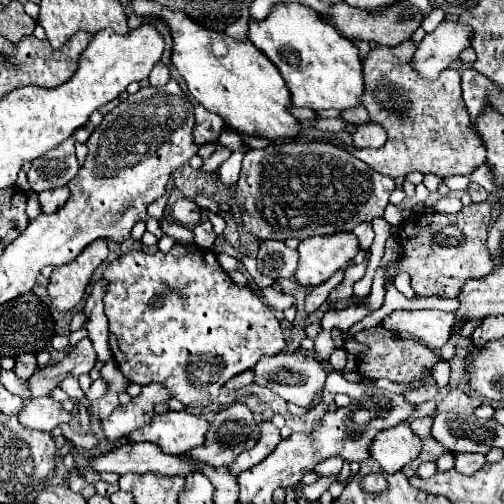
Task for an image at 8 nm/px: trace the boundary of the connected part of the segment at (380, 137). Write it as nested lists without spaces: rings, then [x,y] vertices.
[[[377,123],[359,125],[353,133],[353,147],[365,149],[365,147],[383,147],[387,141],[387,133]]]

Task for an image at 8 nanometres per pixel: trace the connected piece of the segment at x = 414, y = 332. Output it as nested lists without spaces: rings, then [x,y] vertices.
[[[395,309],[381,321],[381,327],[387,331],[419,337],[435,349],[441,349],[447,343],[453,325],[453,313],[439,309]]]

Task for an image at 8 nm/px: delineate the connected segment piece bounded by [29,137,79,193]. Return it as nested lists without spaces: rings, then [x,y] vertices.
[[[69,137],[59,143],[57,149],[37,157],[31,165],[31,171],[37,173],[37,181],[29,181],[29,185],[37,193],[67,185],[79,171],[79,163],[75,159],[75,141]]]

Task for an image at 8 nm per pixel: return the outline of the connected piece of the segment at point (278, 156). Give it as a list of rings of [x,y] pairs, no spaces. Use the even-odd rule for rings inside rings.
[[[287,141],[281,145],[269,145],[265,149],[249,149],[243,157],[243,169],[237,181],[235,203],[241,211],[245,231],[253,233],[259,241],[289,237],[307,239],[315,235],[335,235],[357,227],[359,223],[371,223],[385,215],[389,193],[393,191],[393,179],[373,171],[367,163],[361,163],[347,149],[329,141]]]

